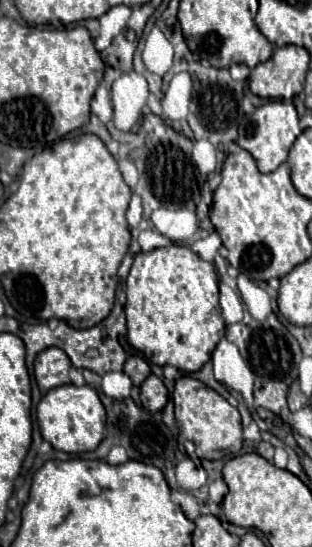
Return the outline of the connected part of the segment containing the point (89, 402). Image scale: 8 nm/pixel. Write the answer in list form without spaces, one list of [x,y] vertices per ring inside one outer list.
[[[62,385],[50,389],[36,407],[36,417],[40,425],[42,437],[58,451],[66,453],[86,453],[94,451],[102,441],[102,431],[106,425],[106,411],[98,399],[98,393],[90,387],[76,387],[76,385]]]

